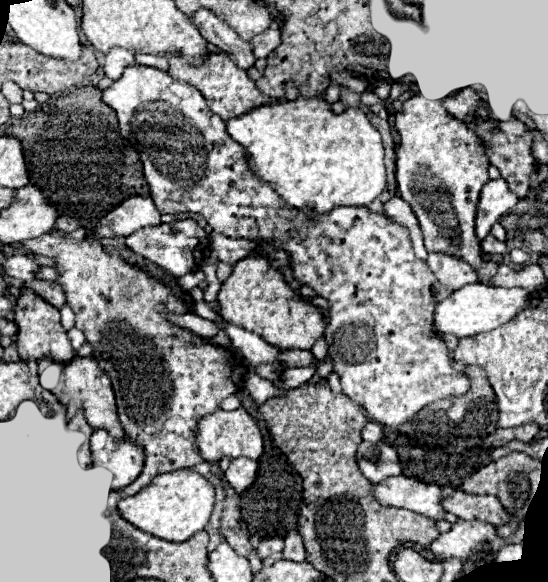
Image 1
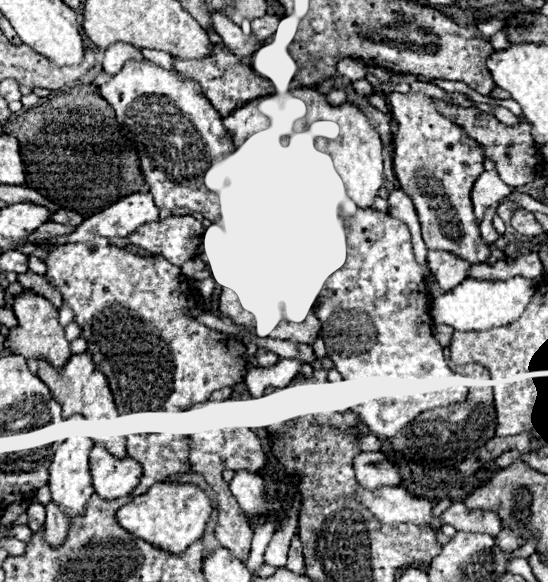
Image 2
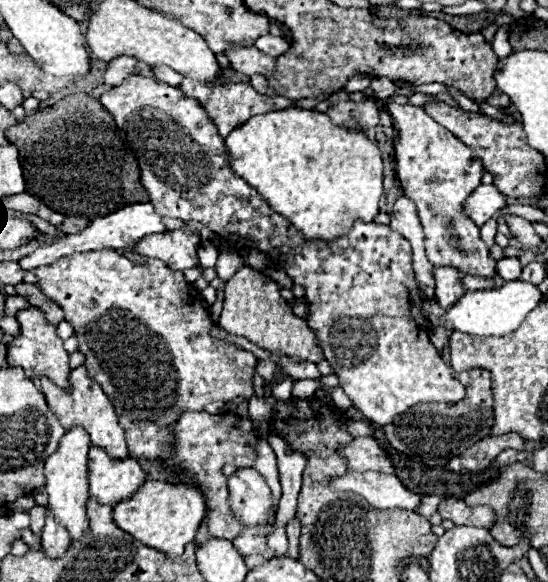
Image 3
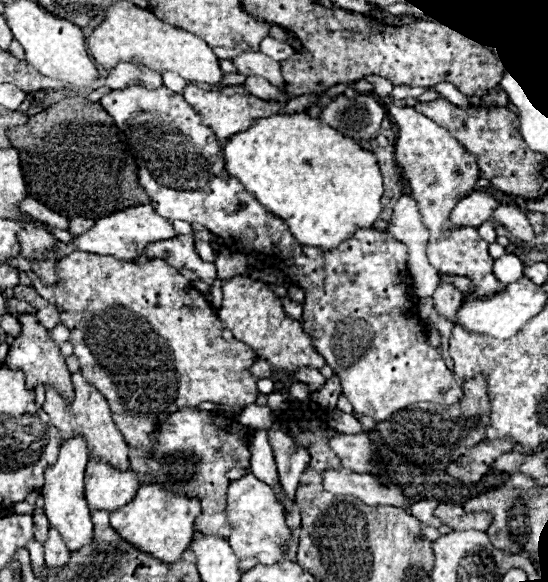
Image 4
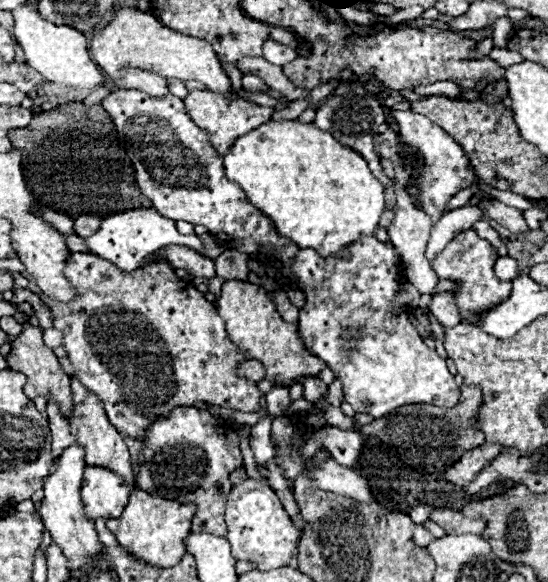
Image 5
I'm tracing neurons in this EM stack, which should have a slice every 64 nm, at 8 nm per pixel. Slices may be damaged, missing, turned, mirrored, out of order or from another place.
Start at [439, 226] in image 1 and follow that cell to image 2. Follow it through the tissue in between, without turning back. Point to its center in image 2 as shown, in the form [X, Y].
[436, 162]

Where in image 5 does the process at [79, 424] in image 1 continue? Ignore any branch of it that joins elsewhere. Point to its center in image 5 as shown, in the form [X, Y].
[63, 512]

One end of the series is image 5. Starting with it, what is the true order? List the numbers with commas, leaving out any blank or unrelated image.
5, 4, 3, 2, 1

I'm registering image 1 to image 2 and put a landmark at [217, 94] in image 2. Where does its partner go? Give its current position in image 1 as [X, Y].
[219, 107]

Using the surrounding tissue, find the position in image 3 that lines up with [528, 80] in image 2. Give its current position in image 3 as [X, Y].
[529, 83]

